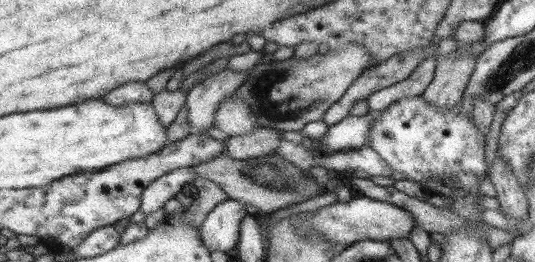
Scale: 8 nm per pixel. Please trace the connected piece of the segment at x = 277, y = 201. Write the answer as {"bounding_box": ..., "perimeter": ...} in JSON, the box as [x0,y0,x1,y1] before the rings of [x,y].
{"bounding_box":[193,151,330,214],"perimeter":[[[224,151],[214,160],[198,166],[193,166],[197,177],[206,178],[216,183],[228,195],[229,199],[238,201],[244,205],[251,204],[258,213],[271,214],[300,204],[314,197],[322,196],[330,190],[318,184],[308,175],[308,171],[302,170],[292,161],[287,161],[280,155],[253,157],[248,160],[234,160]]]}

